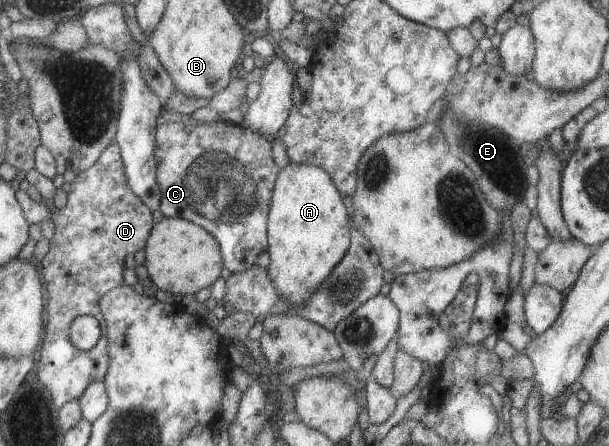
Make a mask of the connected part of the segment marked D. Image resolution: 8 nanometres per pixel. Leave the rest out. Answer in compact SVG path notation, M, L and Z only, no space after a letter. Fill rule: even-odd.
M114 142L106 147L100 159L95 165L86 171L79 171L72 185L72 191L68 193L68 203L64 208L53 207L50 220L56 226L56 234L51 240L50 251L42 259L41 280L48 291L48 321L44 331L44 343L40 349L40 361L38 361L38 378L46 390L50 392L56 407L66 405L68 401L79 400L90 383L102 382L107 375L110 355L108 353L108 339L106 335L106 323L104 315L99 307L99 300L104 293L112 289L122 287L125 284L125 258L128 254L135 254L145 249L148 239L154 228L153 211L134 195L126 181L121 149ZM78 316L92 316L100 323L102 334L98 343L90 351L80 351L70 341L70 328Z

